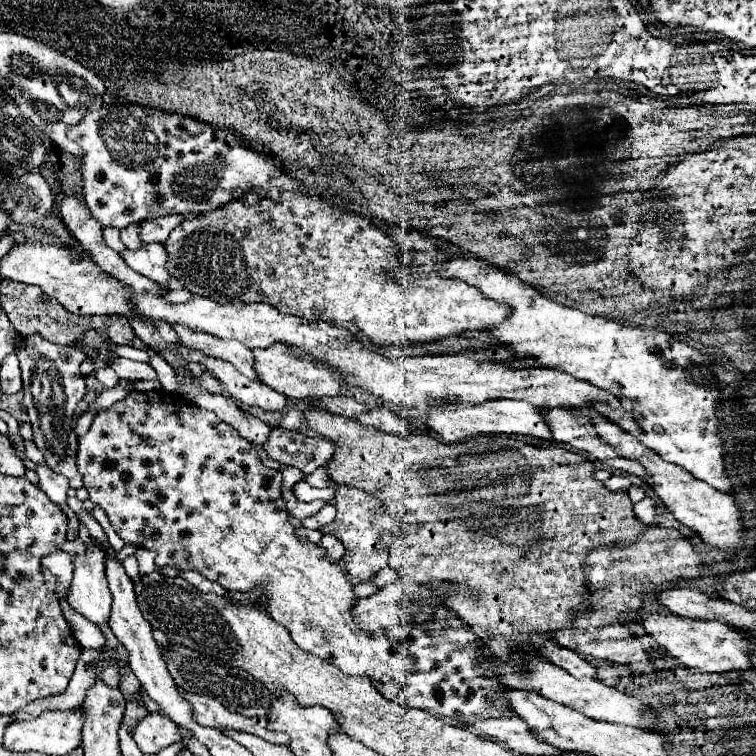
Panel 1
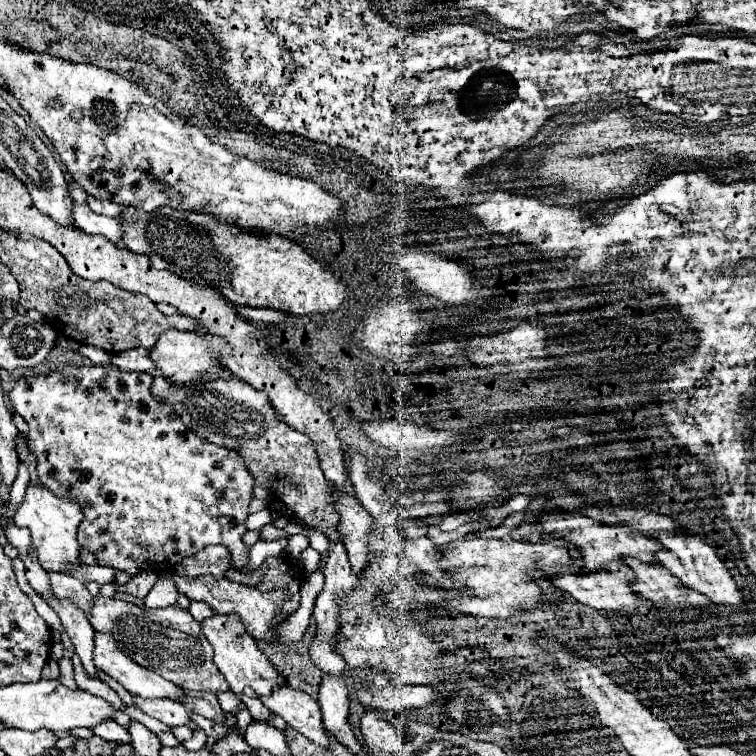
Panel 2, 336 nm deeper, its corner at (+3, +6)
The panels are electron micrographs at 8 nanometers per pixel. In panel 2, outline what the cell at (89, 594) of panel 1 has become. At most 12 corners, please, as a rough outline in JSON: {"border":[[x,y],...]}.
{"border":[[28,486],[14,524],[32,534],[40,566],[82,568],[80,506]]}

